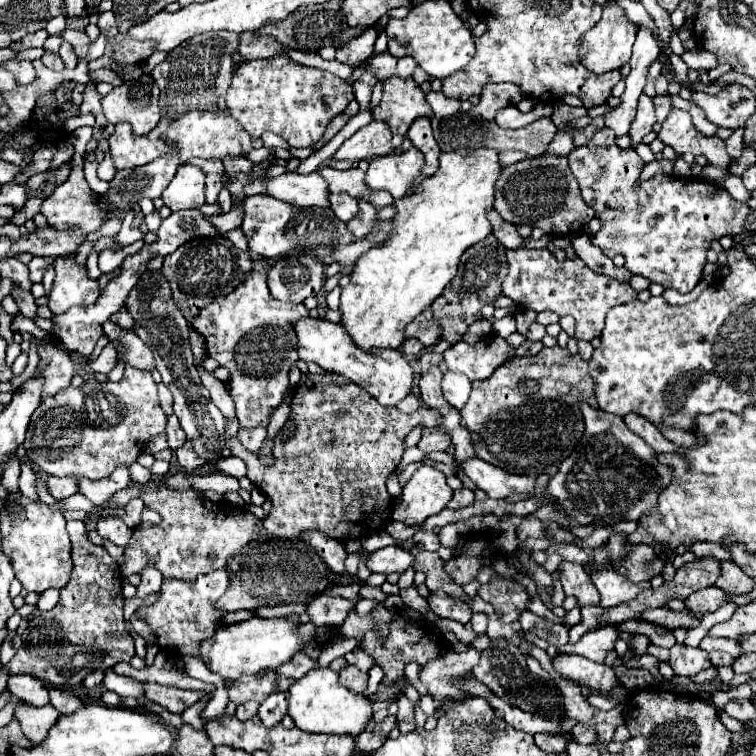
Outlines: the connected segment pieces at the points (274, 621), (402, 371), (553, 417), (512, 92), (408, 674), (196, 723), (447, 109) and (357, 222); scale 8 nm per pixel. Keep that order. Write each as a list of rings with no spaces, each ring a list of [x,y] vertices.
[[[250,618],[246,622],[216,628],[214,636],[202,642],[202,662],[222,678],[240,678],[242,674],[258,674],[260,670],[276,668],[302,648],[298,626],[298,622],[286,618]]]
[[[306,316],[304,320],[298,320],[292,324],[298,344],[298,356],[304,362],[316,362],[326,372],[336,372],[346,376],[348,380],[362,386],[368,394],[372,394],[382,406],[396,406],[400,400],[404,400],[412,392],[412,366],[404,360],[402,352],[398,350],[376,350],[372,354],[360,352],[360,348],[354,344],[350,334],[340,328],[340,324],[332,324],[328,320],[318,320]]]
[[[556,344],[552,348],[542,348],[536,356],[506,362],[504,366],[496,368],[490,378],[472,382],[472,394],[460,414],[464,428],[470,430],[472,446],[478,458],[512,474],[554,476],[584,432],[584,420],[578,408],[580,400],[596,408],[596,400],[592,398],[592,380],[588,378],[588,362],[582,360],[578,354],[570,356],[568,350]]]
[[[502,82],[502,84],[486,84],[482,88],[480,94],[480,102],[472,108],[478,116],[482,116],[484,120],[494,120],[496,112],[500,108],[506,108],[508,104],[518,104],[520,100],[524,100],[524,92],[520,92],[520,88],[516,84],[510,82]]]
[[[411,662],[405,668],[404,674],[405,677],[408,678],[410,685],[412,685],[418,691],[420,696],[424,696],[427,695],[427,690],[418,678],[419,671],[420,666],[415,662]]]
[[[204,698],[204,700],[200,700],[196,706],[190,706],[188,710],[184,710],[184,712],[182,712],[182,722],[184,722],[184,724],[190,724],[190,726],[194,726],[194,728],[204,728],[204,720],[200,718],[200,712],[204,710],[206,700],[208,700],[208,698]]]
[[[430,92],[430,94],[426,94],[426,100],[432,106],[436,118],[452,116],[452,114],[456,114],[460,110],[460,100],[446,98],[442,92]]]
[[[358,198],[358,200],[360,200],[360,212],[358,212],[358,216],[354,220],[348,222],[348,230],[354,234],[354,238],[360,240],[360,238],[366,238],[368,232],[372,230],[372,226],[374,226],[376,208],[370,202],[362,200],[362,198]]]

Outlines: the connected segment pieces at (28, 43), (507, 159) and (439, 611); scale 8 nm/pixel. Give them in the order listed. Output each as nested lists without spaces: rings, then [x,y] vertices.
[[[38,30],[34,34],[28,34],[24,40],[14,44],[14,50],[28,50],[28,48],[40,48],[44,44],[44,40],[48,38],[46,30]]]
[[[505,151],[505,152],[500,152],[499,154],[499,162],[503,166],[512,165],[526,158],[527,155],[520,151]]]
[[[442,590],[430,592],[426,600],[430,604],[430,610],[436,616],[450,618],[450,620],[456,620],[456,622],[462,622],[462,624],[468,624],[470,622],[472,610],[470,610],[470,606],[466,602],[462,602],[458,598],[452,598],[446,592],[442,592]]]

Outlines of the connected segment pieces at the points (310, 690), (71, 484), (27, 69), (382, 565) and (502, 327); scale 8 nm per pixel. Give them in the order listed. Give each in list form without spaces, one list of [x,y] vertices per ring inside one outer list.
[[[314,668],[304,678],[296,680],[290,686],[290,708],[288,714],[294,720],[296,728],[304,732],[322,732],[322,734],[348,734],[358,736],[364,732],[366,724],[372,718],[372,702],[364,694],[356,694],[338,682],[338,672],[330,668]]]
[[[64,476],[64,478],[48,478],[48,490],[56,500],[70,498],[78,492],[78,478],[76,476]]]
[[[6,62],[4,64],[12,74],[14,74],[14,78],[18,80],[16,84],[20,84],[20,86],[26,86],[26,84],[32,84],[34,80],[36,80],[36,70],[34,70],[34,66],[32,66],[32,62]]]
[[[386,546],[368,556],[368,568],[372,572],[392,574],[392,572],[404,572],[414,564],[414,556],[408,550],[402,550],[398,546]]]
[[[506,316],[506,318],[502,318],[502,320],[494,320],[494,322],[492,322],[492,332],[498,334],[498,336],[508,338],[512,332],[516,332],[516,322],[514,322],[514,318],[512,318],[512,316]]]

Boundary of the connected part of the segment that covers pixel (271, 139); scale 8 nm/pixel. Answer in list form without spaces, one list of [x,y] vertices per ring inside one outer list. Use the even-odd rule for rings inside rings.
[[[264,132],[264,134],[260,136],[260,140],[262,140],[262,144],[264,144],[266,148],[286,148],[286,150],[290,150],[288,142],[286,142],[282,136],[274,134],[274,132]]]

